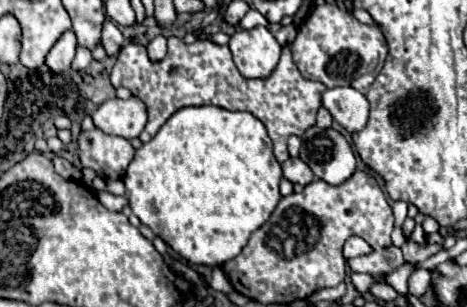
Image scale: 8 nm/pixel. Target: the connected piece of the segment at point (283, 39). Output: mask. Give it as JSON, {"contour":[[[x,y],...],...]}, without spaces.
{"contour":[[[288,25],[288,27],[280,27],[280,31],[276,33],[276,39],[280,45],[288,45],[292,43],[296,37],[296,27],[294,25]]]}

